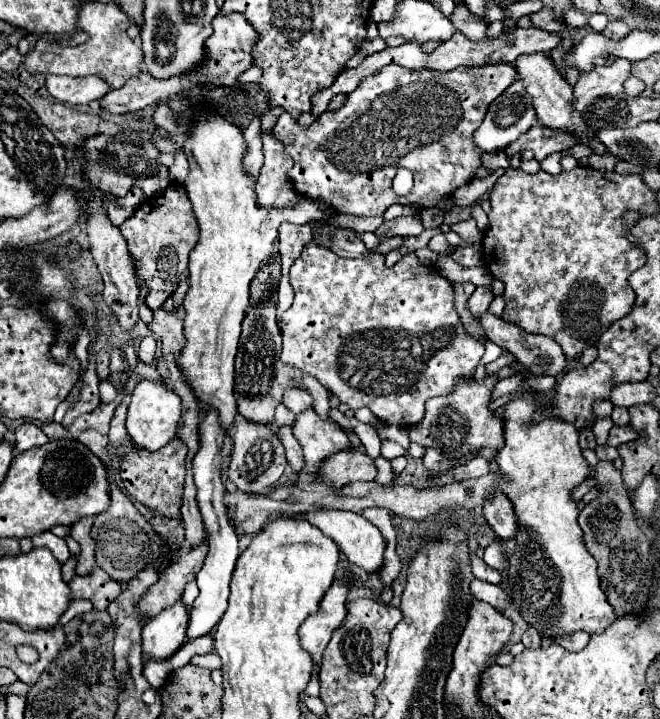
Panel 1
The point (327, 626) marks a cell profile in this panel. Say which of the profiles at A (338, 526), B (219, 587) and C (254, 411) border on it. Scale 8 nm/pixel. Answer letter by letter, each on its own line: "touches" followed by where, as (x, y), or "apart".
A: apart
B: apart
C: apart

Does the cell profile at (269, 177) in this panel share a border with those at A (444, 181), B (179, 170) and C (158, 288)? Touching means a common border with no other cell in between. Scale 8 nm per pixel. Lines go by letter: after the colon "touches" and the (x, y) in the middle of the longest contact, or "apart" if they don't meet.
A: touches (291, 159)
B: apart
C: apart

